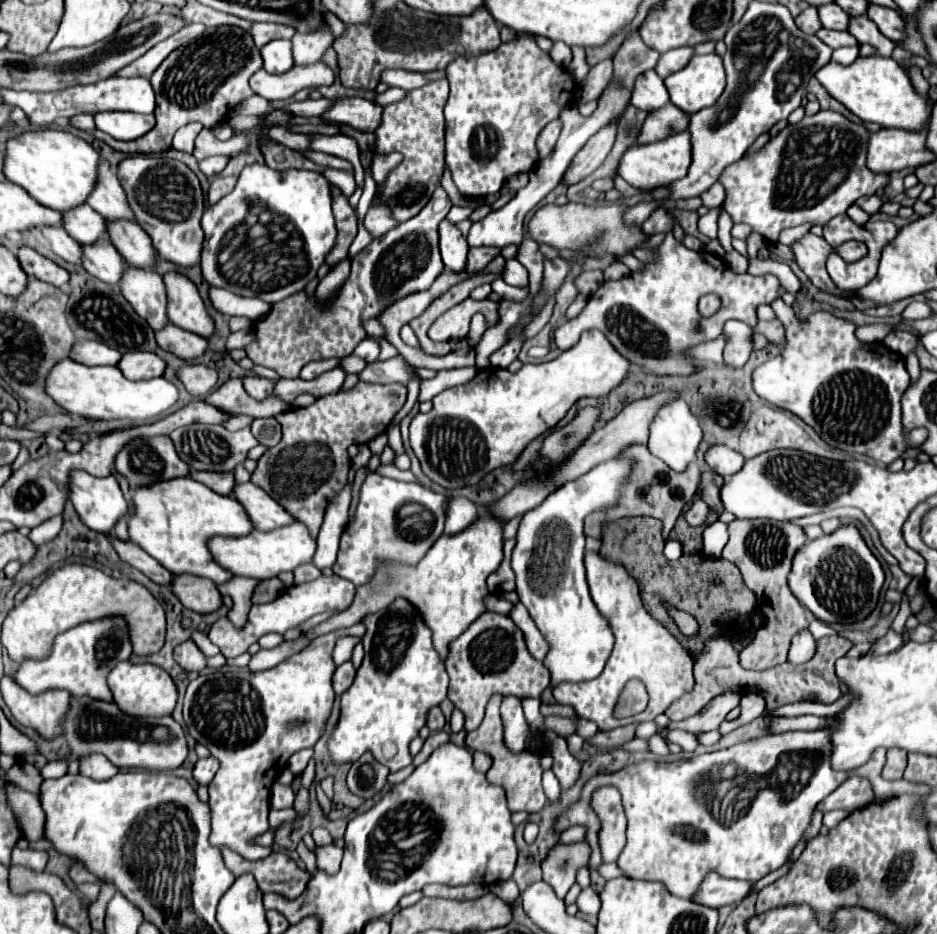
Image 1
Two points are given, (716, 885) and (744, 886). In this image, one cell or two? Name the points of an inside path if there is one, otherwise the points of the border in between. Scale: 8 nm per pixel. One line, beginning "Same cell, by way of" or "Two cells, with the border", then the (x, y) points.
Same cell, by way of (730, 887)

